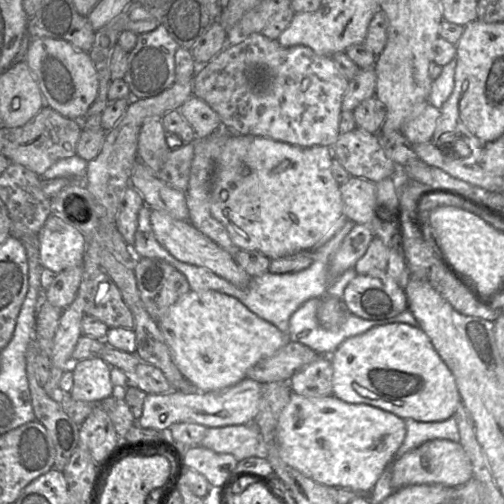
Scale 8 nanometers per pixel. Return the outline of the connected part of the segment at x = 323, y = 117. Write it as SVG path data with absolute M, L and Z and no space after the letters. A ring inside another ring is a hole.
M253 33L247 37L232 39L214 59L204 66L198 66L198 71L192 78L192 86L193 95L204 100L217 112L221 119L222 126L230 133L264 136L300 147L333 147L340 136L339 122L342 113L342 101L344 94L348 89L349 80L340 72L335 60L330 56L318 55L311 48L306 46L283 47L277 40L269 39L262 33Z

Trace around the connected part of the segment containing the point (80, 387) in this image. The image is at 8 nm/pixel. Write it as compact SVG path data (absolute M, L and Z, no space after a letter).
M101 357L74 361L68 368L73 372L74 384L70 396L77 401L98 403L118 392L111 382L111 366Z

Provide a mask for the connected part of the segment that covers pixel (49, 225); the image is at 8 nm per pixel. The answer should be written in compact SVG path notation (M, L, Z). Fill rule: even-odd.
M51 214L39 232L40 263L58 274L70 267L82 265L87 239L72 224L57 214Z

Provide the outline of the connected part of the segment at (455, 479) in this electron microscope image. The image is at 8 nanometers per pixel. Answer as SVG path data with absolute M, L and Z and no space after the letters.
M432 439L408 451L391 462L391 486L393 491L409 485L442 484L458 486L473 477L473 466L469 456L459 442L448 439Z

